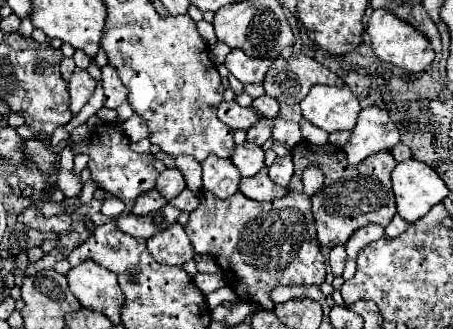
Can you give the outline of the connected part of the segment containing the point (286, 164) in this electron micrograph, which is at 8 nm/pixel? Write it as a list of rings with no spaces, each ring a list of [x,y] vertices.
[[[283,156],[283,158],[277,158],[271,166],[269,166],[269,178],[279,184],[279,186],[287,186],[289,180],[293,176],[293,162],[291,162],[291,156]]]

